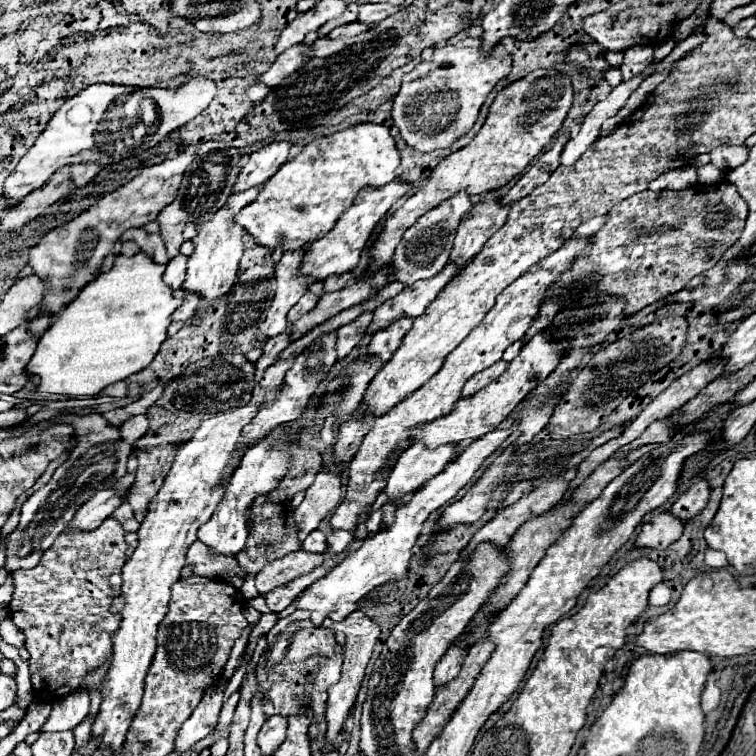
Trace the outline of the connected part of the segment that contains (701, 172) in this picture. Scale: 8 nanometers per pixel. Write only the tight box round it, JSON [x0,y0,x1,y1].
[697,163,721,185]

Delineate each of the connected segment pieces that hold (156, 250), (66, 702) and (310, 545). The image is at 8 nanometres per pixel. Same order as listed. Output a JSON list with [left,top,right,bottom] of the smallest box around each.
[[131,229,170,263],[41,691,89,731],[303,529,329,553]]

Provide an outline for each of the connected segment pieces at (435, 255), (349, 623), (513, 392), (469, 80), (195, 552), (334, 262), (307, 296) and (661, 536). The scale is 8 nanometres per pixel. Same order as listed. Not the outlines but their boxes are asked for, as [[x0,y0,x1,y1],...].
[[393,193,471,285],[325,613,381,743],[409,333,563,449],[393,39,511,151],[187,541,247,579],[301,181,415,283],[289,291,319,323],[635,511,683,549]]

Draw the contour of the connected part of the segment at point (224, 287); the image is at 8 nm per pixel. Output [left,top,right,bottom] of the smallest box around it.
[183,187,259,309]

